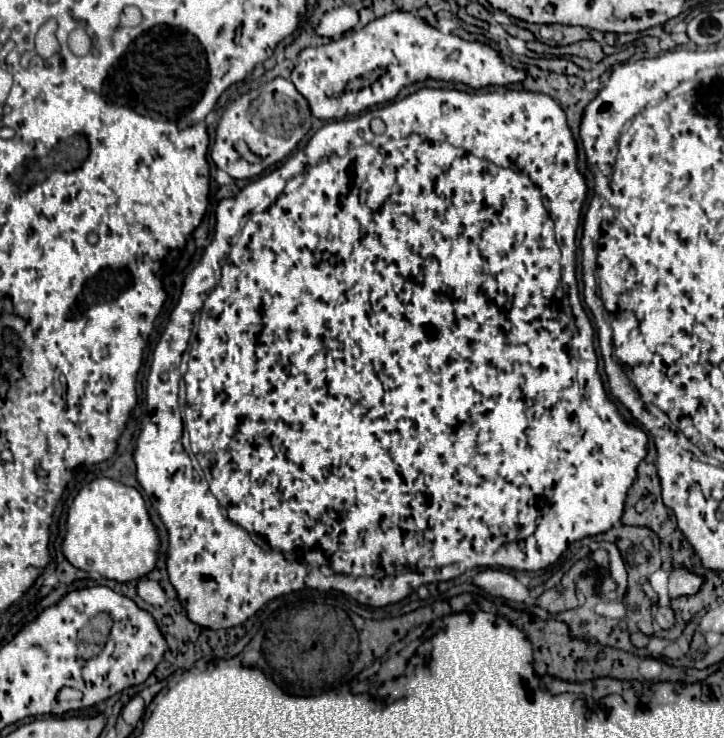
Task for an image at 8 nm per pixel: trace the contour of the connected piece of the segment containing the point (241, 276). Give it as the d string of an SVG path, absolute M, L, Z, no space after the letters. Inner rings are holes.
M420 88L420 90L418 90L418 92L414 92L414 94L410 94L410 96L406 96L406 98L404 98L404 100L400 100L400 102L390 102L390 104L386 104L386 106L380 106L380 108L376 108L376 110L370 110L370 112L364 112L364 114L360 114L360 116L356 116L356 118L348 118L348 120L338 120L338 122L328 122L328 124L324 124L324 126L322 126L322 128L320 128L320 130L316 130L316 132L314 132L314 134L312 134L312 138L310 138L310 140L308 140L308 144L306 144L306 146L304 146L304 148L302 148L302 150L298 150L298 152L294 152L294 154L292 154L292 156L290 156L290 158L288 158L288 160L286 160L286 162L284 162L284 164L282 164L282 166L278 166L278 168L276 168L276 170L272 170L272 172L268 172L268 174L264 174L264 176L260 176L260 178L256 178L256 180L252 180L252 182L250 182L250 184L248 184L248 186L244 186L244 188L242 188L242 190L240 190L240 192L238 192L238 194L236 194L236 196L232 196L232 198L224 198L224 200L220 200L220 202L218 202L218 204L216 204L216 228L214 228L214 238L212 238L212 244L210 244L210 246L208 246L208 248L206 248L206 250L204 250L204 253L203 253L203 255L202 255L202 258L201 258L201 260L200 260L200 262L199 262L199 263L198 263L198 264L197 264L197 265L196 265L196 266L195 266L195 267L194 267L194 268L193 268L193 269L192 269L192 270L191 270L191 272L190 272L190 273L189 273L189 274L188 274L188 275L186 275L186 276L184 276L184 278L183 278L183 280L182 280L182 281L183 281L183 282L182 282L182 294L180 294L180 302L178 302L178 306L176 306L176 308L174 308L174 310L172 310L172 314L170 314L170 322L168 322L168 324L166 324L166 328L164 328L164 332L162 332L162 336L160 336L160 340L158 340L158 346L156 346L156 350L154 350L154 360L152 360L152 366L150 366L150 374L148 374L148 384L146 384L146 402L148 402L148 414L146 414L146 416L144 416L144 420L142 420L142 428L140 428L140 434L138 434L138 440L136 440L136 448L134 448L134 462L136 462L136 480L138 480L138 484L140 484L140 486L142 486L142 490L144 490L144 492L146 492L146 494L148 494L148 496L152 496L152 498L154 498L154 500L156 500L156 512L158 512L158 516L160 516L160 520L162 520L162 522L164 522L164 526L166 526L166 530L168 530L168 552L166 552L166 570L168 570L168 578L170 578L170 584L172 584L172 586L174 586L174 588L176 588L176 594L178 594L178 600L180 600L180 602L182 602L182 606L184 606L184 610L186 610L186 614L188 614L188 618L190 618L190 620L192 620L192 622L194 622L194 624L198 624L198 626L202 626L202 628L210 628L210 630L218 630L218 628L232 628L232 626L238 626L238 624L242 624L242 622L244 622L244 620L246 620L246 618L250 618L250 616L254 616L254 614L256 614L256 612L258 612L258 610L260 610L260 608L262 608L262 606L264 606L264 604L266 604L266 602L270 602L270 600L274 600L274 598L278 598L278 596L284 596L284 594L290 594L290 592L294 592L294 590L304 590L304 588L316 588L316 590L340 590L340 592L344 592L344 594L348 594L348 596L352 596L352 598L354 598L354 600L358 600L358 602L360 602L360 604L368 604L368 606L376 606L376 608L378 608L378 606L386 606L386 604L394 604L394 602L398 602L398 600L402 600L402 598L406 598L406 596L408 596L408 594L410 594L410 592L412 592L412 590L416 590L416 588L418 588L418 586L420 586L420 584L424 584L424 578L422 578L422 576L420 576L420 582L418 582L418 576L416 576L416 578L414 578L414 580L412 580L412 578L408 578L408 574L406 574L406 572L420 572L420 570L422 570L422 568L446 568L446 566L454 566L454 568L458 568L458 572L456 572L456 574L454 574L454 576L458 576L458 574L462 574L462 572L464 572L464 570L470 570L470 568L476 568L476 566L504 566L504 568L512 568L512 570L530 570L530 572L534 572L534 570L540 570L540 568L546 568L546 566L550 566L550 564L554 564L554 562L556 562L556 560L558 560L558 556L560 556L560 554L562 554L562 552L564 552L564 550L566 550L566 548L568 548L568 546L570 546L570 544L572 544L572 542L576 542L576 540L580 540L580 538L586 538L586 536L594 536L594 534L600 534L600 532L606 532L606 530L610 530L610 528L612 528L612 526L614 526L614 524L618 524L618 522L620 522L620 518L622 518L622 512L624 512L624 502L626 502L626 494L628 494L628 490L630 490L630 486L632 486L632 484L634 484L634 480L636 480L636 476L638 476L638 472L636 472L636 470L638 470L638 464L640 464L640 462L642 462L642 460L644 460L644 458L646 458L646 454L648 454L648 436L646 436L646 432L644 432L644 430L642 430L642 428L640 428L640 426L630 426L630 424L628 424L628 422L624 422L624 418L622 418L622 416L620 416L620 412L618 412L618 408L616 408L616 404L614 404L614 402L612 402L612 400L610 400L610 398L608 398L608 394L606 394L606 390L604 390L604 384L602 384L602 378L600 378L600 374L598 374L598 358L596 358L596 350L594 350L594 328L592 328L592 324L590 324L590 318L588 318L588 314L586 314L586 312L584 312L584 308L582 308L582 306L580 306L580 296L578 296L578 284L576 284L576 278L574 278L574 276L568 276L568 278L564 278L564 272L568 272L568 274L572 274L572 272L574 272L574 270L576 270L576 244L574 244L574 242L572 242L572 230L574 230L574 218L578 218L578 222L580 222L580 214L582 214L582 206L584 206L584 202L586 202L586 194L588 194L588 186L586 186L586 178L584 178L584 176L582 176L582 172L580 172L580 170L578 170L578 148L576 148L576 140L574 140L574 136L572 136L572 132L570 132L570 128L568 128L568 122L566 122L566 114L564 114L564 110L562 110L562 106L560 106L560 102L558 102L558 100L556 100L556 98L552 98L552 96L548 96L548 94L540 94L540 92L526 92L526 90L494 90L494 92L472 92L472 94L470 94L470 92L462 92L462 90L454 90L454 88L450 88L450 90L444 90L444 88ZM374 118L380 118L380 120L382 120L382 122L384 122L384 126L386 126L386 130L384 130L384 134L380 134L380 136L376 136L376 134L374 134L374 132L372 132L372 130L370 130L370 122L372 122L372 120L374 120ZM550 210L558 210L558 214L556 214L556 216L560 216L560 218L570 218L570 222L572 222L572 228L570 228L570 222L568 222L568 224L560 224L560 220L556 220L556 230L554 230L554 220L552 220L552 218L550 218ZM198 310L200 310L200 322L198 322L198 334L196 334L196 340L194 340L194 341L193 341L193 342L192 342L192 343L191 343L191 347L190 347L190 352L189 352L189 354L190 354L190 359L189 359L189 361L188 361L188 372L186 372L186 374L184 374L184 376L180 376L180 370L178 370L178 366L180 366L180 358L182 358L182 354L184 354L184 350L186 350L186 344L188 344L188 338L190 338L190 334L192 334L192 316L194 316L194 314L196 314L196 312L198 312ZM180 378L184 378L184 382L186 382L186 408L184 408L184 418L182 418L182 416L180 416L180 410L178 410L178 382L180 382ZM184 426L186 426L186 430L188 430L188 434L190 434L190 446L192 446L192 454L194 454L194 458L196 458L196 462L198 462L198 466L200 466L200 470L202 470L202 474L198 474L198 472L196 472L196 470L194 470L194 466L192 466L192 460L190 460L190 456L188 456L188 454L186 454L186 452L184 452L184 448L182 448L182 442L180 442L180 438L182 438L182 428L184 428ZM308 538L314 538L314 544L310 544L310 550L314 550L314 554L316 554L316 552L320 552L320 558L310 558L310 556L308 556L308 554L306 554L306 552L308 552Z

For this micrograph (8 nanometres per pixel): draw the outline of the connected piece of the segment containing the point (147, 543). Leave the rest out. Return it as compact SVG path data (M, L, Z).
M104 476L94 478L90 486L82 486L68 508L62 552L74 568L98 572L116 582L146 576L158 558L158 532L150 522L140 492Z

